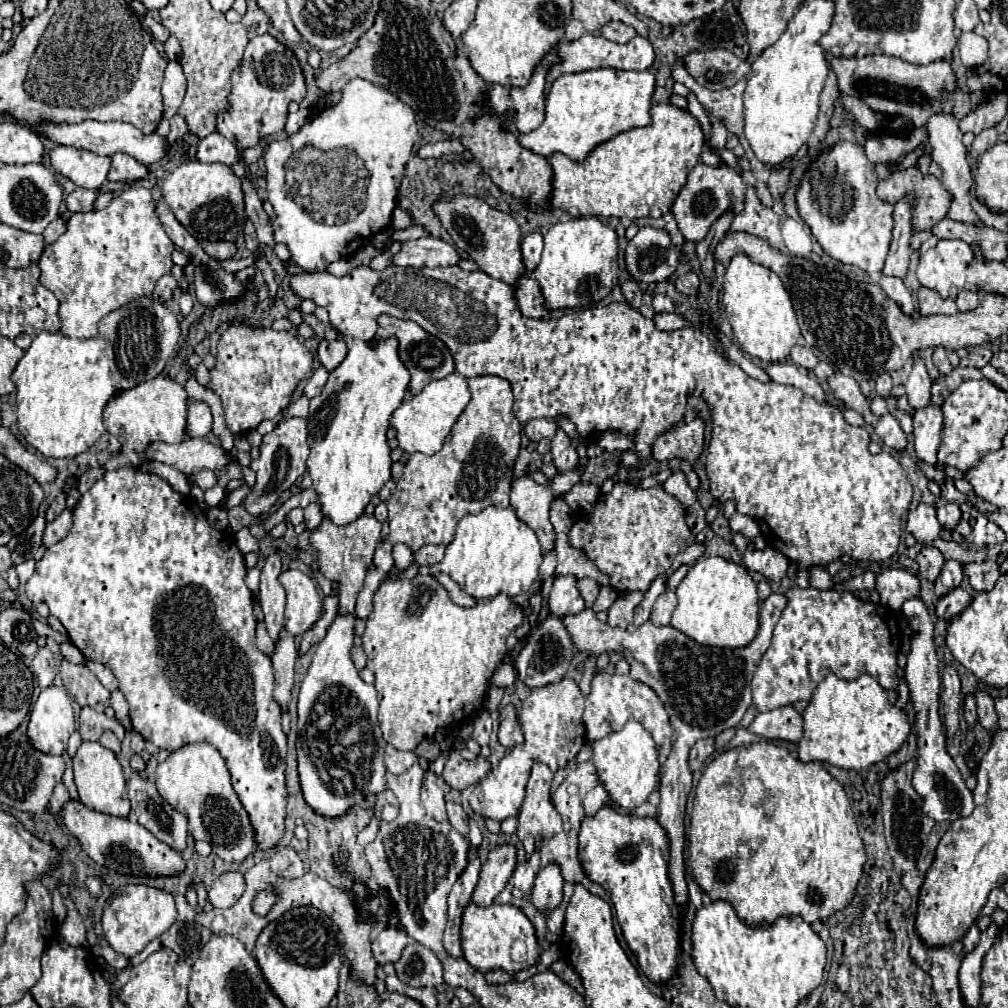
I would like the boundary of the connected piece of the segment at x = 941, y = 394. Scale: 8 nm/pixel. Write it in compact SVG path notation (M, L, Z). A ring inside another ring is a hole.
M972 366L954 368L948 376L942 376L932 384L932 404L940 406L946 400L946 396L952 394L962 382L974 380L974 378L982 378L982 372L978 368L972 368Z

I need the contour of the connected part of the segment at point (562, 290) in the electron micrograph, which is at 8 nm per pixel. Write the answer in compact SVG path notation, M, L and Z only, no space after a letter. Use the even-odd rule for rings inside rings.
M584 216L584 218L574 218L564 222L554 224L546 234L544 234L544 250L542 250L542 260L538 268L530 274L542 290L544 296L544 308L546 310L562 310L562 308L574 308L574 310L586 310L598 304L602 298L610 294L614 288L614 280L618 278L618 238L616 232L602 224L594 216Z

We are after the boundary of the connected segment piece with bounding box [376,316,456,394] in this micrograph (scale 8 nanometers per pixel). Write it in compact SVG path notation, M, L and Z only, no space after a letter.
M380 316L380 318L378 318L376 338L380 338L380 340L396 338L396 340L398 340L398 356L400 356L402 364L404 364L404 366L408 368L408 372L410 372L408 390L410 390L412 394L422 392L422 388L424 388L428 382L438 380L438 378L446 378L446 376L450 376L450 374L456 370L448 346L446 346L440 338L428 334L428 332L426 332L424 328L420 328L416 322L400 320L400 318L394 318L394 316Z

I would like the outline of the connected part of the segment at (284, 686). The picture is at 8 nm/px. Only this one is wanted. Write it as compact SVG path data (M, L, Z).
M282 630L280 640L276 642L276 652L272 656L272 666L276 670L274 700L280 704L282 710L288 710L288 704L290 704L290 698L292 698L294 660L296 660L294 636L290 636L286 630Z

